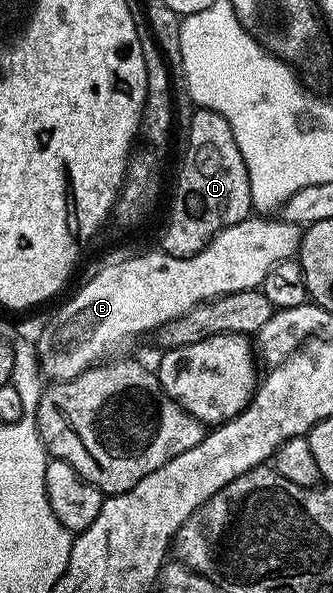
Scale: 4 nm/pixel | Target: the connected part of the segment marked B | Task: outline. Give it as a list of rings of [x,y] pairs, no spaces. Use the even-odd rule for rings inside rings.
[[[250,218],[239,222],[235,226],[227,226],[222,230],[215,239],[207,246],[203,246],[203,250],[199,250],[193,256],[168,256],[167,253],[160,250],[153,250],[153,252],[141,252],[138,256],[129,256],[126,260],[113,260],[110,264],[105,264],[49,321],[45,324],[45,329],[41,332],[41,337],[36,337],[35,343],[38,354],[38,362],[41,365],[41,373],[44,379],[49,382],[60,382],[62,380],[70,380],[75,378],[79,374],[83,374],[89,368],[94,368],[97,364],[104,364],[112,361],[114,358],[120,357],[137,339],[140,338],[144,332],[150,332],[150,334],[156,333],[167,322],[172,320],[178,320],[180,316],[186,316],[193,308],[199,304],[208,304],[211,300],[218,300],[221,296],[227,296],[229,294],[235,294],[236,292],[242,292],[243,290],[251,290],[252,288],[260,289],[263,278],[267,278],[267,270],[271,270],[271,266],[275,266],[279,262],[284,260],[292,260],[296,257],[297,249],[301,246],[301,233],[303,231],[302,225],[288,224],[287,221],[274,218]]]

